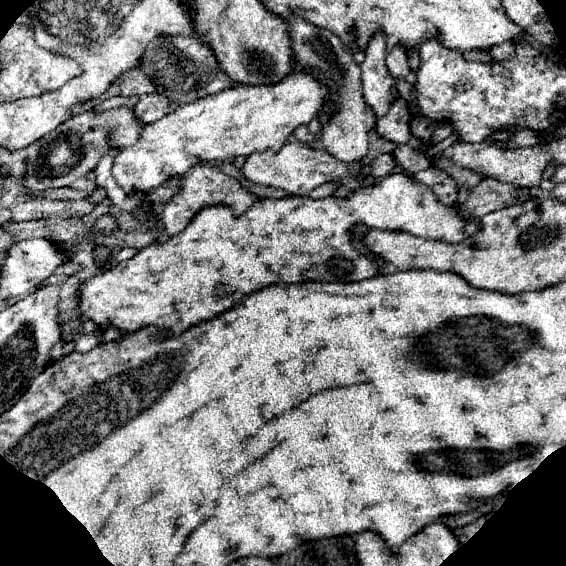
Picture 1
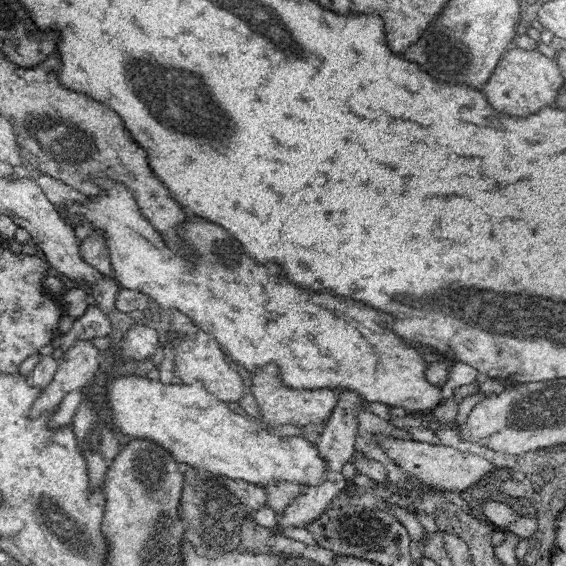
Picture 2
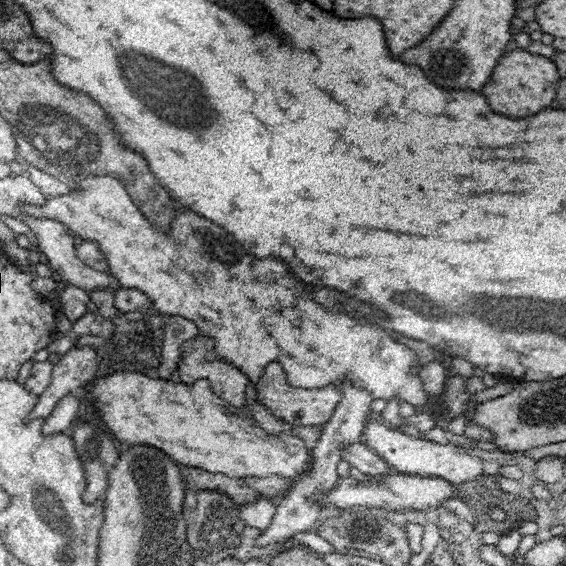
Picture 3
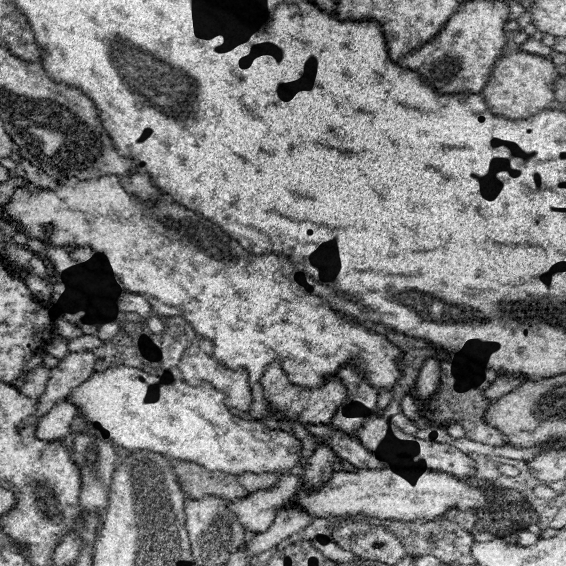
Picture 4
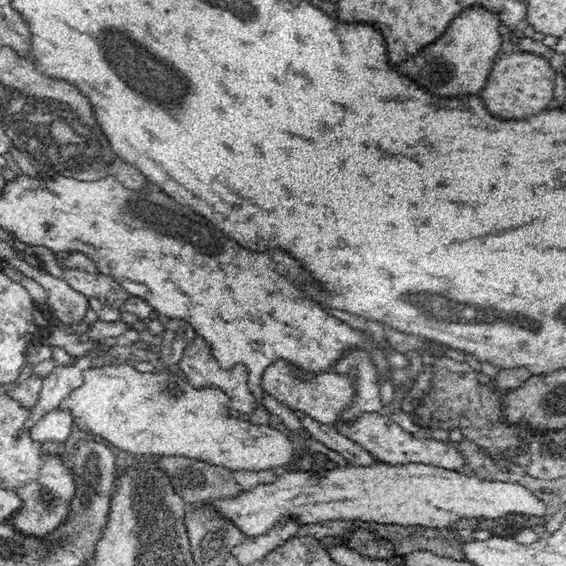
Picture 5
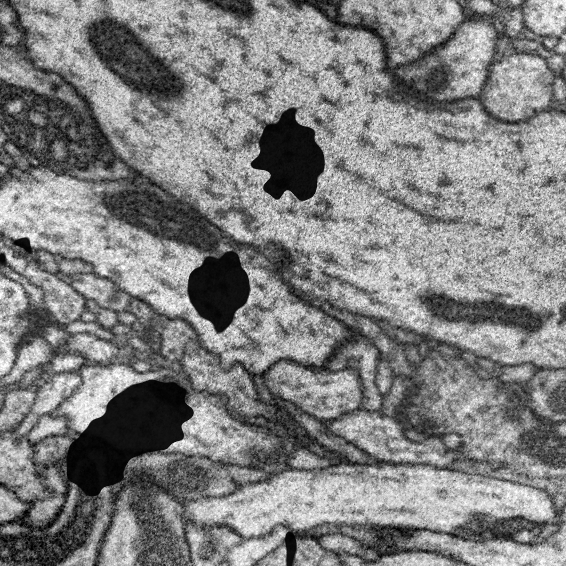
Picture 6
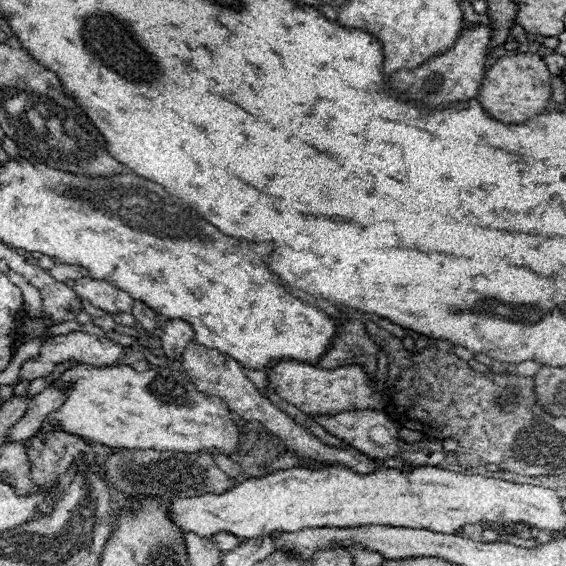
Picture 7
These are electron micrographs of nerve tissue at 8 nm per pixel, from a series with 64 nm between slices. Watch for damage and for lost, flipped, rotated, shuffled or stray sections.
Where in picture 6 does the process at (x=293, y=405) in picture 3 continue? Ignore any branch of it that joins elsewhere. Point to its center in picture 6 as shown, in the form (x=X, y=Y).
(x=326, y=395)

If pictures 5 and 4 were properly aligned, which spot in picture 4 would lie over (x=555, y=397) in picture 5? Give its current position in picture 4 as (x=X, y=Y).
(x=555, y=398)

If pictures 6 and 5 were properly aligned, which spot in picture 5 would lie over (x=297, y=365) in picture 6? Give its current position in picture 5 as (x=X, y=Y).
(x=297, y=365)

